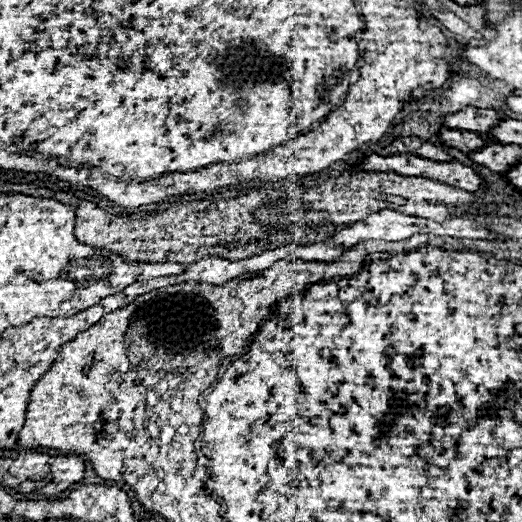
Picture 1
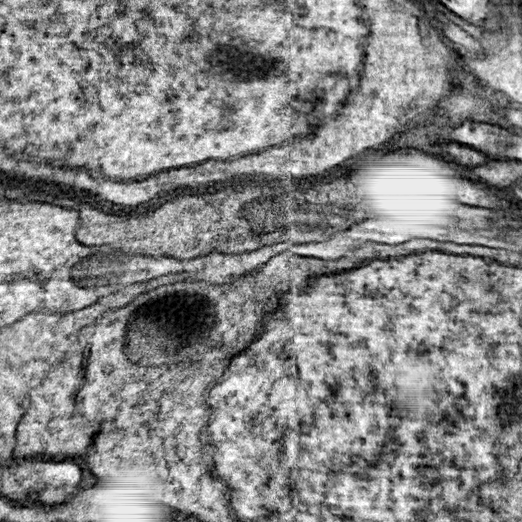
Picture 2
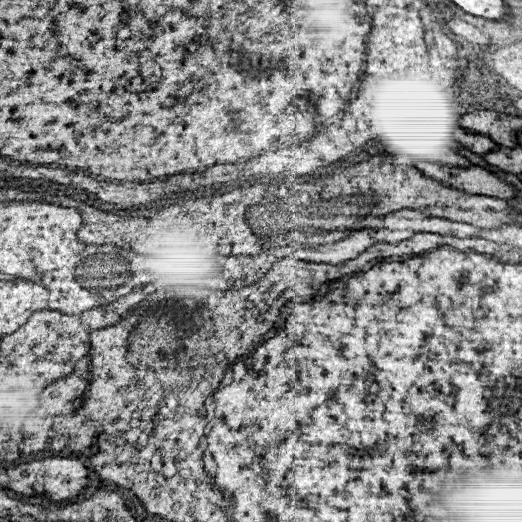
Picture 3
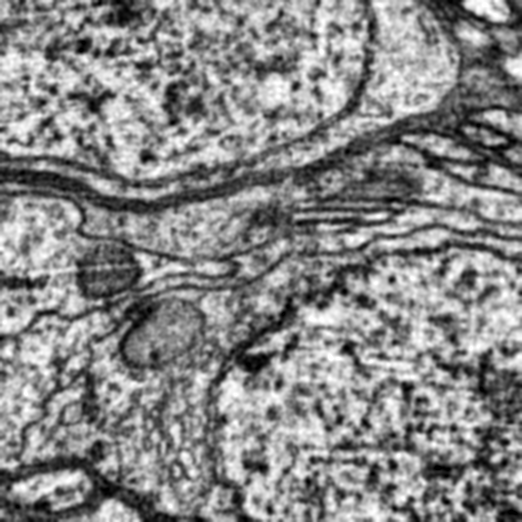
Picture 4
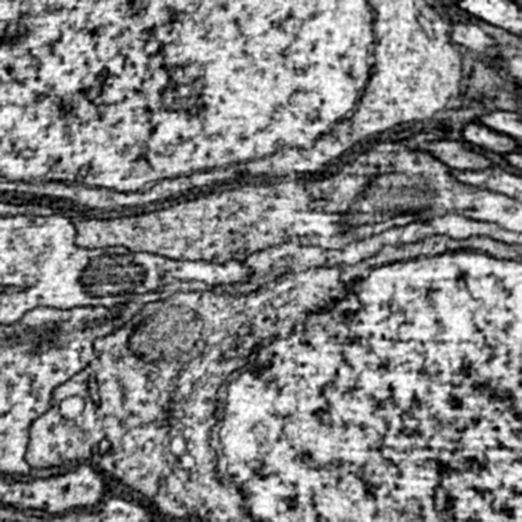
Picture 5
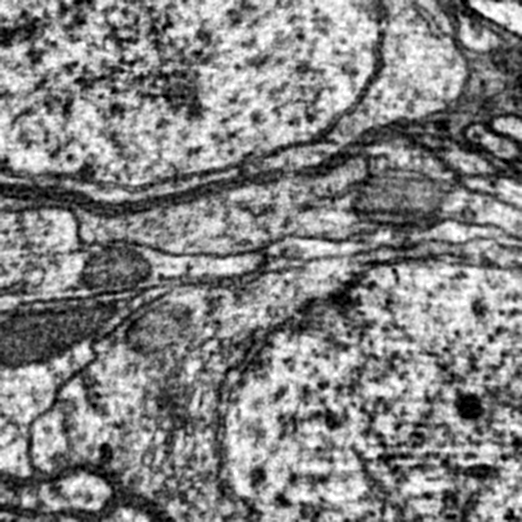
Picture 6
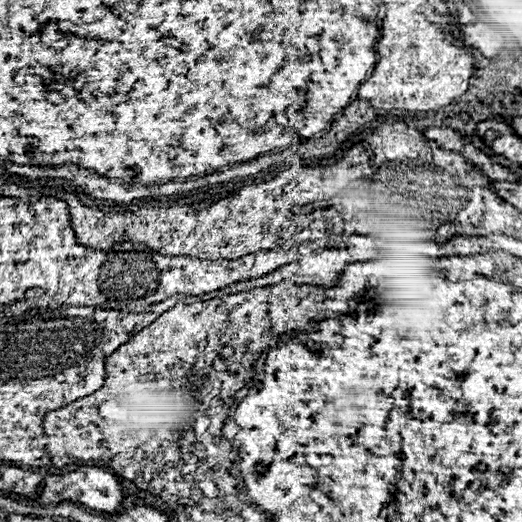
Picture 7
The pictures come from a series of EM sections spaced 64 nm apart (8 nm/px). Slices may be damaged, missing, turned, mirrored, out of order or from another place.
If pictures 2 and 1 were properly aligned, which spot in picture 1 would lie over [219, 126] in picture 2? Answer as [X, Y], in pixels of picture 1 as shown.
[228, 128]

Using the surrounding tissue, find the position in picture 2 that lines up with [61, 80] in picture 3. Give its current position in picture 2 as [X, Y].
[63, 69]

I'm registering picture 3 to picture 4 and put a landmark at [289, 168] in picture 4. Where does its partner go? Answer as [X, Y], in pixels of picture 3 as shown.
[291, 170]

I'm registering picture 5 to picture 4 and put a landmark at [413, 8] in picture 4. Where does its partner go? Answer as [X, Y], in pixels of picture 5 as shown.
[410, 7]

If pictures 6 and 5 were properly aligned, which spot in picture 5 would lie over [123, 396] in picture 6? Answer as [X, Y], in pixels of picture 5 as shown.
[127, 396]

